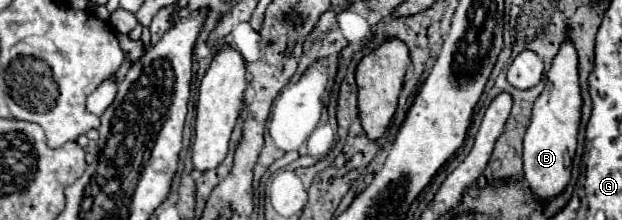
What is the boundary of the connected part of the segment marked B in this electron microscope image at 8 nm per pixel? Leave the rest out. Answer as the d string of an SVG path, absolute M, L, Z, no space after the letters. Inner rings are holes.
M565 29L565 39L559 45L559 51L547 73L547 83L543 93L533 105L531 123L523 141L523 177L541 199L551 199L559 195L571 177L571 163L577 147L577 133L581 123L581 87L579 87L579 57L577 49L569 37L571 29Z

